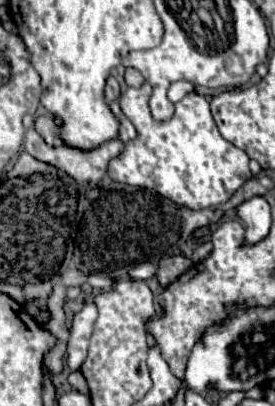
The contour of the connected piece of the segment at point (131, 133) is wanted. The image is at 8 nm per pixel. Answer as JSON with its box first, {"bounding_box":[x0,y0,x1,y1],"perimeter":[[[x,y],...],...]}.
{"bounding_box":[117,115,137,141],"perimeter":[[[117,115],[119,117],[119,121],[121,121],[121,129],[119,129],[119,139],[123,139],[123,141],[129,141],[129,139],[135,139],[135,135],[137,135],[137,131],[135,131],[135,127],[133,127],[133,123],[125,117],[125,115]]]}

